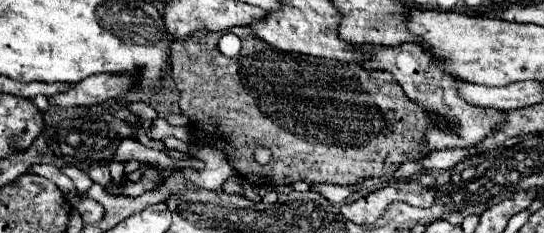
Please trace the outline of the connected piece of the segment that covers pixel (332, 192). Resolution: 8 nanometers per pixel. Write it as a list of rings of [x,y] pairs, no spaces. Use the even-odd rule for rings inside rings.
[[[317,183],[317,185],[311,185],[313,191],[317,191],[319,195],[325,195],[327,201],[331,203],[345,203],[351,193],[355,193],[361,185],[359,183],[353,183],[353,185],[331,185],[331,183]]]

